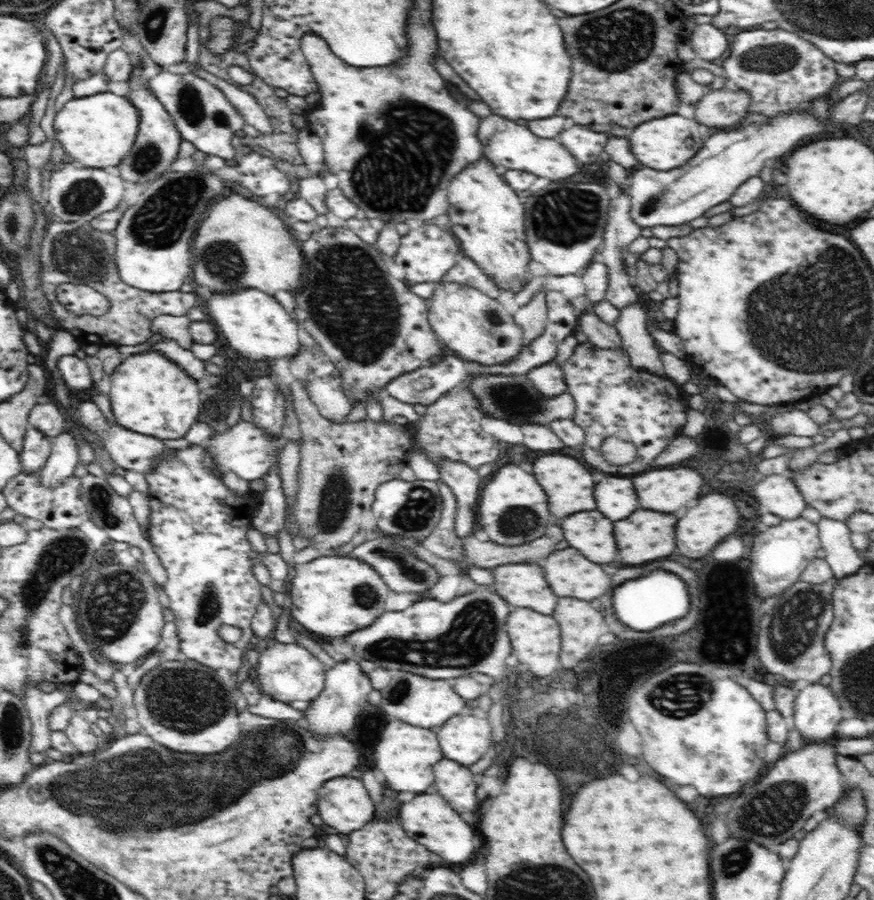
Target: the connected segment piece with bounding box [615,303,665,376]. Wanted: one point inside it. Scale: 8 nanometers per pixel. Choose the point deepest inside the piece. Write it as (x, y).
(631, 324)

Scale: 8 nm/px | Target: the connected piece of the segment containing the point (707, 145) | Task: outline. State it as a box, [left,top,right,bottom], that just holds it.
[628,114,822,228]

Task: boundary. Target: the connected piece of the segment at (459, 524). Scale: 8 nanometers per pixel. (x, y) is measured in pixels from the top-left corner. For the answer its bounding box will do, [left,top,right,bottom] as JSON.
[438,460,484,538]

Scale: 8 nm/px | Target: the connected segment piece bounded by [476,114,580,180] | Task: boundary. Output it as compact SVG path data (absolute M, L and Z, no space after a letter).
M490 114L479 118L476 137L482 145L484 160L488 160L500 170L518 170L536 176L546 176L550 180L562 180L574 176L578 172L578 161L572 153L556 138L540 138L525 125L516 124L516 121Z

